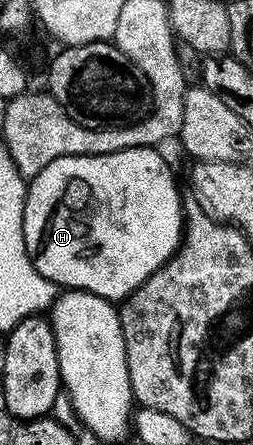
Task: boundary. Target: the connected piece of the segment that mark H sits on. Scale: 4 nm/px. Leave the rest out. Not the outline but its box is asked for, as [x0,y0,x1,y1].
[23,147,185,302]

